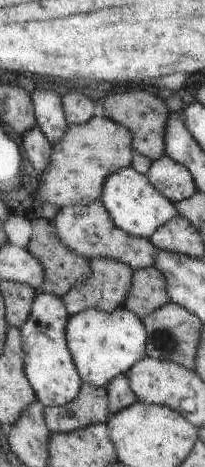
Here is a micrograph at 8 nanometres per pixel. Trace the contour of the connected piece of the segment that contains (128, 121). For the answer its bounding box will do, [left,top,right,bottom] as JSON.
[99,89,171,162]

